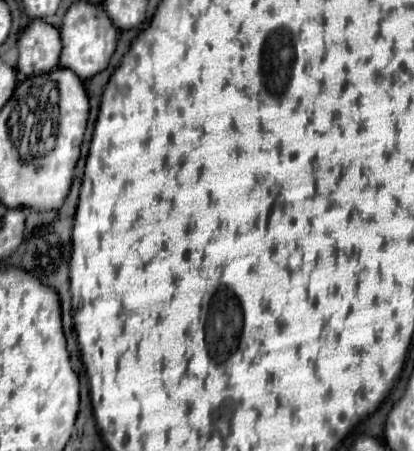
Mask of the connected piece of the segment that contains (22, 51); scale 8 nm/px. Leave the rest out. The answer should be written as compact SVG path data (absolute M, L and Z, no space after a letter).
M32 19L18 37L18 71L28 77L52 71L58 67L60 51L58 29L42 19Z

